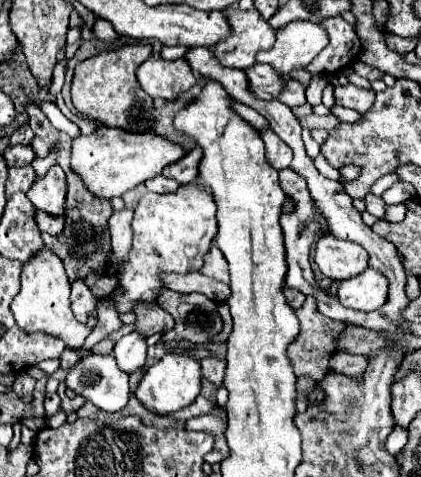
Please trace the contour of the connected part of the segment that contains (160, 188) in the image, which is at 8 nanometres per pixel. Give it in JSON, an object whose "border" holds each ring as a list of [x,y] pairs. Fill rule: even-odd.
{"border":[[[157,175],[153,179],[147,179],[145,185],[147,185],[149,191],[155,191],[155,193],[175,193],[177,187],[179,187],[177,181],[171,181],[171,179],[163,177],[163,175]]]}

